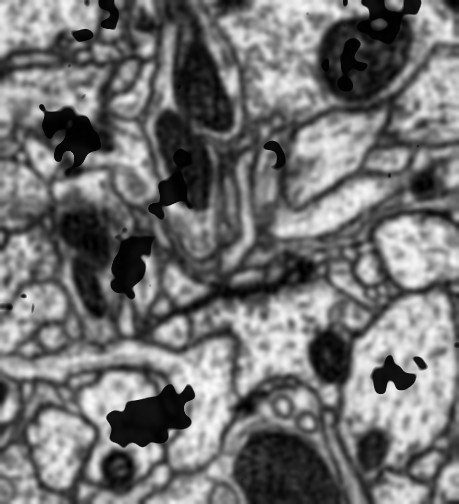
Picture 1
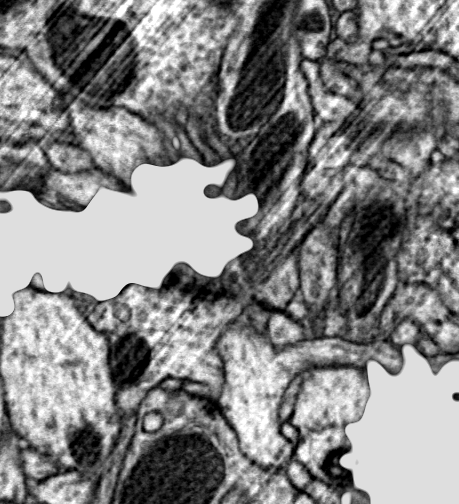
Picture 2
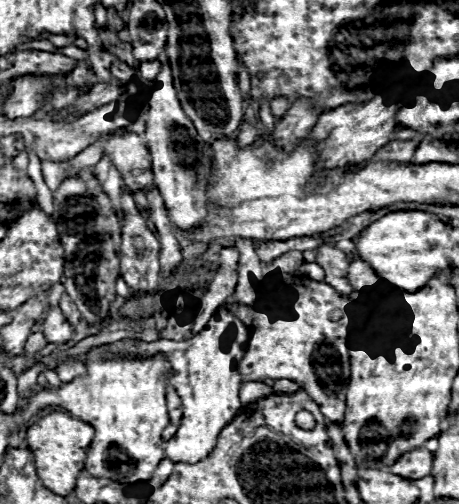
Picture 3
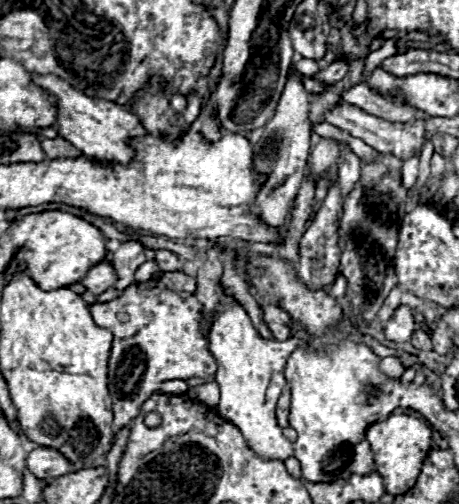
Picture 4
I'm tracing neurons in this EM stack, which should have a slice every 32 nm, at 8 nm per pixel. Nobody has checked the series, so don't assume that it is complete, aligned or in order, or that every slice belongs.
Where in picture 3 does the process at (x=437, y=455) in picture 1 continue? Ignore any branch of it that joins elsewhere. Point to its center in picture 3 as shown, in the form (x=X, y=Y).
(x=415, y=464)

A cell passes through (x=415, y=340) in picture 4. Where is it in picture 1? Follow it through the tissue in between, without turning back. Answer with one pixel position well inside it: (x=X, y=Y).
(x=30, y=349)

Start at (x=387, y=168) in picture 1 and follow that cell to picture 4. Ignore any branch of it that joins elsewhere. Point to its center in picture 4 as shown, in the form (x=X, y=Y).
(x=57, y=148)

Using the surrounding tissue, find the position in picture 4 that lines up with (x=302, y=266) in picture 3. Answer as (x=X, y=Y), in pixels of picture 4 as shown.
(x=156, y=266)

